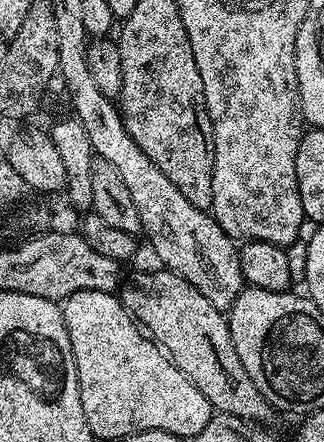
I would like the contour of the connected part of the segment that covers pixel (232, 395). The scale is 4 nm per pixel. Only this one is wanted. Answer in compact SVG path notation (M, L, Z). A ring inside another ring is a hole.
M159 271L140 272L129 280L127 277L118 292L124 307L160 345L172 365L202 390L217 413L253 422L268 422L274 416L274 409L258 386L254 386L250 374L246 374L234 338L230 338L227 315L207 298L202 298L202 294L198 294L198 290L194 290L194 286L177 272Z

